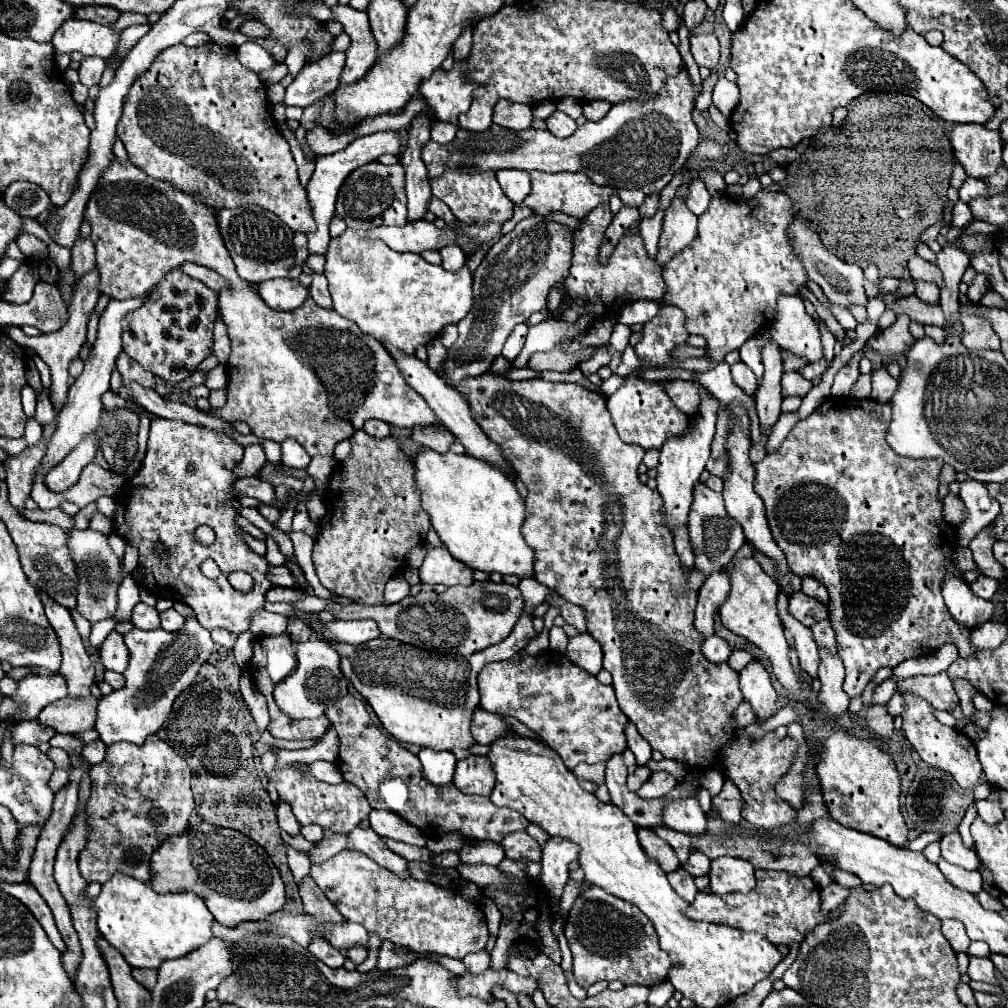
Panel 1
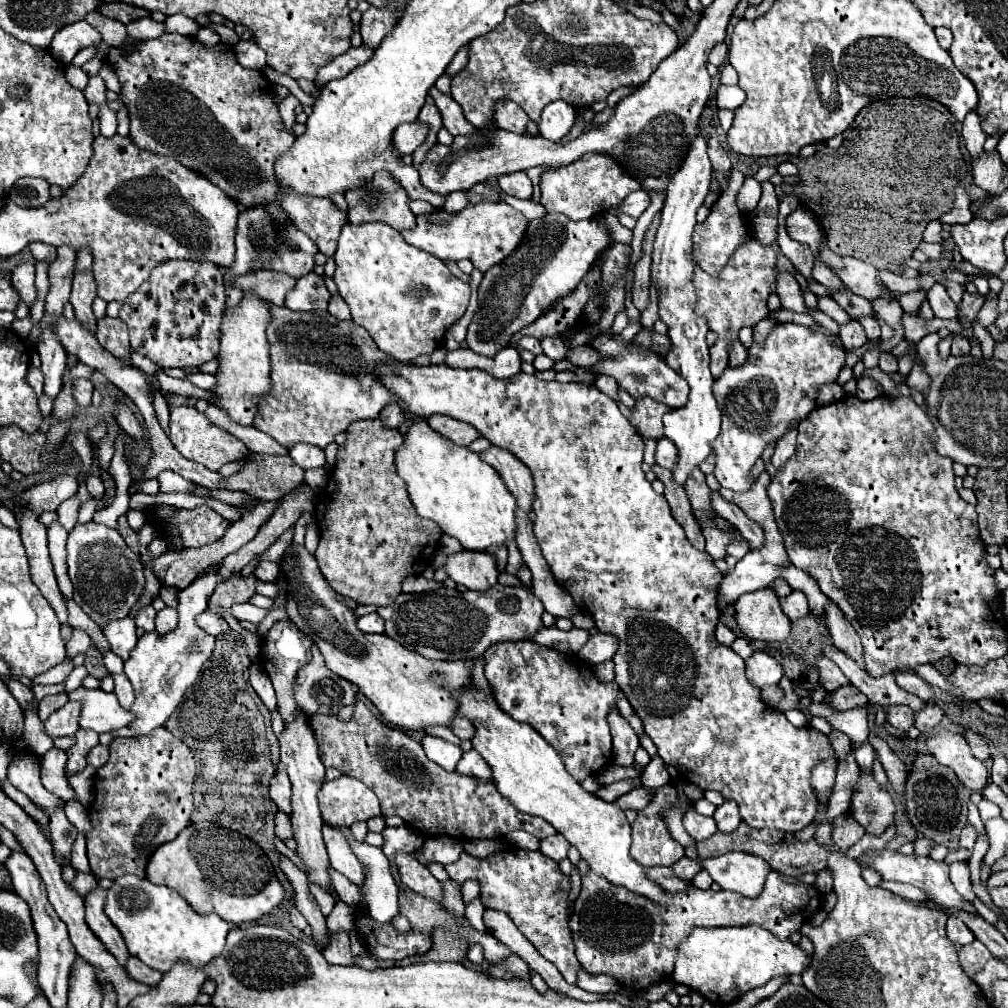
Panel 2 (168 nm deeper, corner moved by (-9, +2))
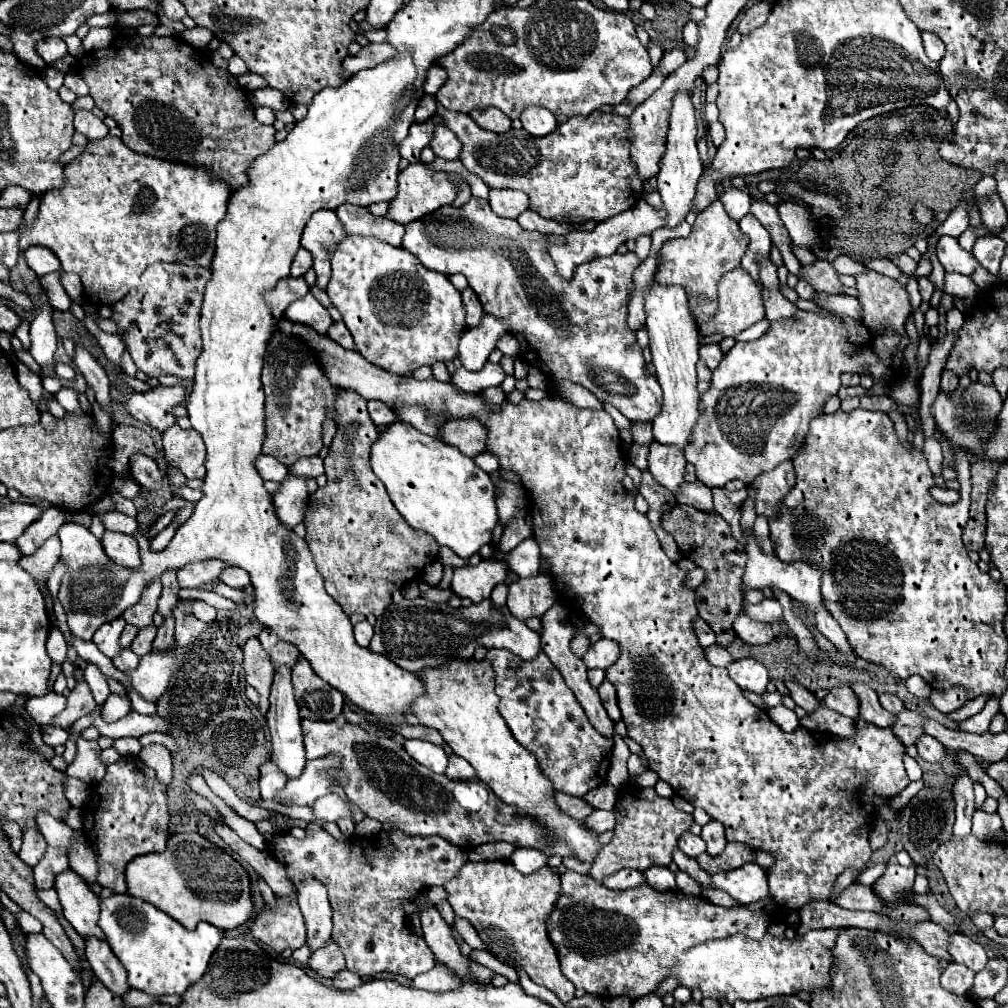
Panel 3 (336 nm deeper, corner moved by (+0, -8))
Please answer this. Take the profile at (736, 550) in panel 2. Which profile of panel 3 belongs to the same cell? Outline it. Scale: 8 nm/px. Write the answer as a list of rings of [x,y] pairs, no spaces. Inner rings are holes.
[[[675,506],[661,516],[661,526],[665,532],[673,534],[677,548],[683,558],[695,562],[695,566],[705,570],[705,580],[695,590],[695,604],[699,616],[711,626],[717,636],[719,646],[729,646],[735,638],[733,620],[743,610],[743,572],[745,572],[745,548],[733,540],[729,524],[719,514],[707,514],[693,506]]]

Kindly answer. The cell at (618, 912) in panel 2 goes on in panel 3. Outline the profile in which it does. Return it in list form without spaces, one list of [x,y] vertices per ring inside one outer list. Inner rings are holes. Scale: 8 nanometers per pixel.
[[[567,870],[565,874],[561,874],[561,896],[555,902],[553,912],[545,920],[545,928],[549,932],[551,944],[557,950],[561,972],[575,984],[575,988],[583,988],[585,992],[597,994],[601,998],[627,994],[631,1000],[637,1000],[645,994],[655,992],[659,984],[671,976],[671,968],[675,966],[679,954],[683,954],[685,950],[709,940],[729,938],[737,932],[745,934],[751,940],[761,940],[771,920],[773,916],[765,910],[751,912],[745,906],[723,908],[707,902],[703,896],[685,896],[679,890],[657,892],[647,884],[629,890],[609,890],[595,882],[591,876]]]

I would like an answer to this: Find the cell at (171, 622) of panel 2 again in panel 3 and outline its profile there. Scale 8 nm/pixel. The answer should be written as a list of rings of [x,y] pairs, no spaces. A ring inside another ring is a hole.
[[[149,626],[149,628],[143,628],[139,630],[139,634],[135,636],[133,644],[131,644],[131,650],[137,654],[137,656],[145,656],[151,652],[151,644],[153,644],[153,638],[155,638],[155,626]]]

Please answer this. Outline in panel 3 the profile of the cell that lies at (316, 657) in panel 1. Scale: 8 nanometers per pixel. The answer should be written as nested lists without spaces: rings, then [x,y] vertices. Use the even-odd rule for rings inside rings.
[[[303,656],[293,666],[293,688],[301,718],[333,720],[343,710],[343,694],[321,680]]]

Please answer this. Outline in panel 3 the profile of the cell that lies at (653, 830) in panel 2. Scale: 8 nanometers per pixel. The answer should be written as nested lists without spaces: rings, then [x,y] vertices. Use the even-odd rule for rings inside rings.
[[[627,782],[621,786],[619,798],[623,802],[621,806],[615,806],[613,838],[599,850],[597,860],[589,870],[595,880],[601,880],[603,876],[619,872],[623,868],[643,872],[649,866],[669,866],[671,854],[677,848],[677,840],[693,824],[691,814],[675,808],[669,798],[661,798],[655,788],[639,788],[633,782]]]

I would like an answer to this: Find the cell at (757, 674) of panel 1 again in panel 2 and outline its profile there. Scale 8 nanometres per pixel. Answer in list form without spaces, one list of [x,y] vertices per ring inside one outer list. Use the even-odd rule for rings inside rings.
[[[754,652],[746,660],[746,678],[756,688],[778,686],[782,678],[782,666],[776,662],[776,658],[768,656],[766,652]]]

